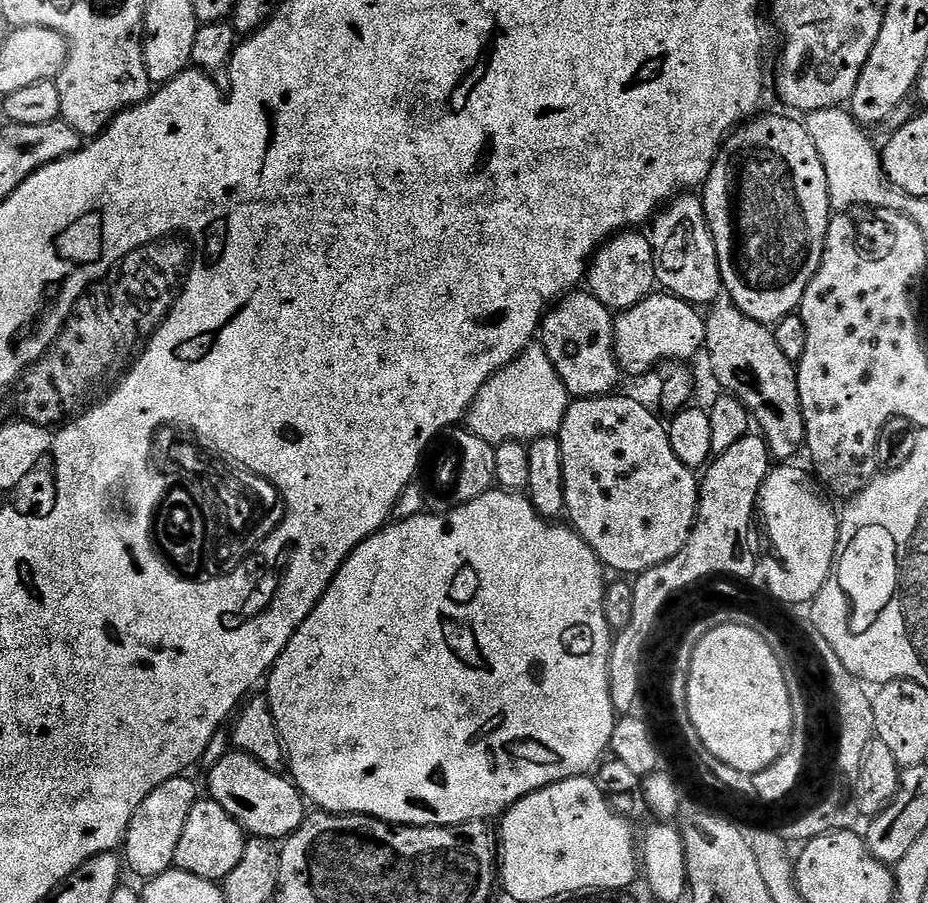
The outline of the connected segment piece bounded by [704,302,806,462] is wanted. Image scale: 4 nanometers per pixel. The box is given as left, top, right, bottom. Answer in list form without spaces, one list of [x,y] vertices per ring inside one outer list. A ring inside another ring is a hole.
[[[720,302],[707,313],[704,329],[706,330],[706,356],[712,363],[712,372],[721,384],[723,391],[737,398],[748,407],[755,427],[768,441],[768,451],[777,461],[788,462],[796,451],[805,447],[804,415],[798,394],[796,381],[796,365],[792,364],[782,350],[778,350],[778,342],[774,342],[772,328],[767,324],[759,324],[754,318],[742,314],[731,302]]]

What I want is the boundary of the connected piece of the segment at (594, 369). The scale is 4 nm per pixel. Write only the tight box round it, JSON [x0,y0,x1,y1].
[538,290,622,400]

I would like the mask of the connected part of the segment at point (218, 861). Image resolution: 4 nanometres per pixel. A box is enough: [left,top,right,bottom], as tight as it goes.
[175,798,246,882]

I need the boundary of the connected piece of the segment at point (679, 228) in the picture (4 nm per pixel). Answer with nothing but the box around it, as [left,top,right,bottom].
[650,194,724,305]

